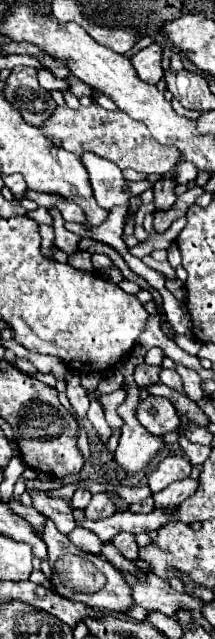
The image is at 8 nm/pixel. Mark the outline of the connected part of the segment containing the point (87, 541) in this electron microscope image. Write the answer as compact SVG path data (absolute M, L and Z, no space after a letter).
M76 527L70 535L68 535L68 539L76 545L76 547L80 547L82 551L88 551L88 553L100 553L100 549L102 549L102 541L98 539L98 535L96 533L92 533L92 531L88 531L88 529L84 529L84 527Z

